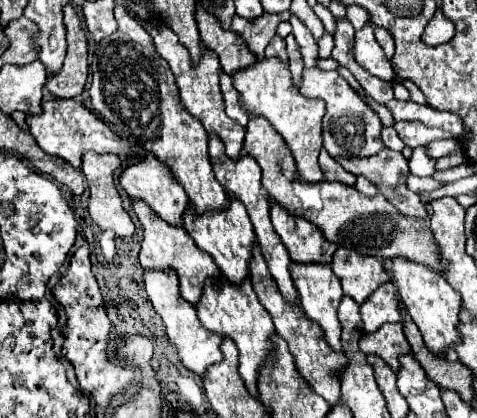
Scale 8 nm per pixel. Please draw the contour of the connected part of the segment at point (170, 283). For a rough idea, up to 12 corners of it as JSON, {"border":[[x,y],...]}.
{"border":[[144,270],[144,286],[182,364],[204,374],[222,336],[196,318],[174,270]]}

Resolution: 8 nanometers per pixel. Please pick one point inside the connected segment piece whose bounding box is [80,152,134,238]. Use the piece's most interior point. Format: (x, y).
(104, 205)

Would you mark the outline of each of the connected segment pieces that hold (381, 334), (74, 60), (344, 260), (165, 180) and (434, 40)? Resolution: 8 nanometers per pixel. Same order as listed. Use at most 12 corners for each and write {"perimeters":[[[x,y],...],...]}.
{"perimeters":[[[384,324],[364,334],[360,350],[382,358],[394,372],[408,354],[402,324]],[[64,6],[68,52],[44,88],[54,98],[80,96],[88,76],[86,30]],[[340,246],[332,270],[362,304],[390,280],[384,262]],[[152,152],[120,174],[130,198],[182,224],[184,188]],[[440,10],[422,34],[430,46],[452,40],[454,22]]]}

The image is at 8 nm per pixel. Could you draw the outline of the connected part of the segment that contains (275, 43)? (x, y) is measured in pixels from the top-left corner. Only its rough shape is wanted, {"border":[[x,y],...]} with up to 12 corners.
{"border":[[278,34],[266,46],[266,56],[286,60],[286,42]]}

